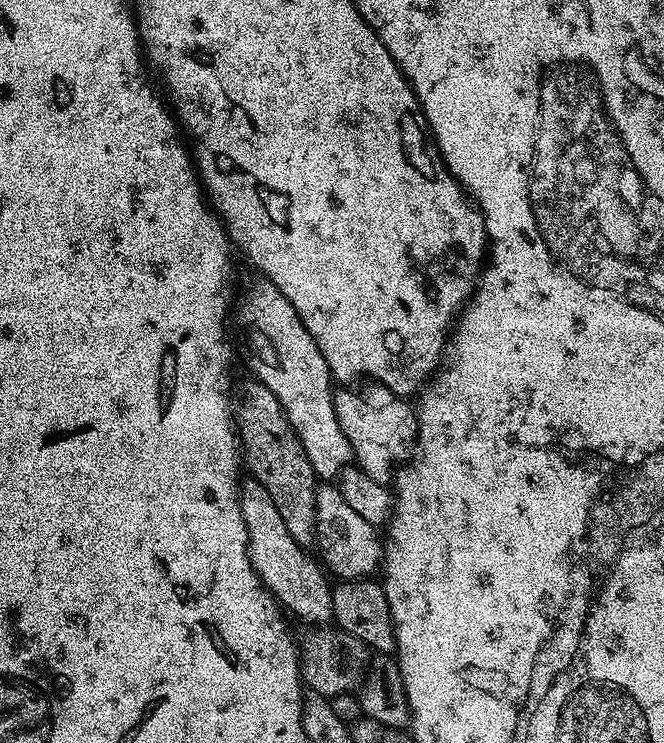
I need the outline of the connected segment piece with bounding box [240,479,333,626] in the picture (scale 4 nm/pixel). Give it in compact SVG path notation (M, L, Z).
M249 479L240 489L240 509L248 531L248 556L260 581L289 613L293 612L306 626L328 626L332 619L332 590L325 569L299 544L282 522L274 498L257 482Z

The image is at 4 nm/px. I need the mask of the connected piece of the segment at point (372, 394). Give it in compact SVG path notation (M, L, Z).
M368 382L360 387L364 386L365 388L360 388L357 392L340 390L344 392L335 393L338 422L350 442L355 463L359 468L370 474L374 482L391 485L394 480L394 469L409 459L408 451L411 448L413 451L417 443L420 431L418 412L413 405L412 408L408 405L411 403L405 397L396 396L381 384Z

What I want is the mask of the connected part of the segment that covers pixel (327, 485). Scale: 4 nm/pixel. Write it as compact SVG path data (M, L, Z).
M324 482L316 489L316 531L314 542L320 546L319 559L323 567L333 577L341 581L367 580L373 575L372 571L379 569L382 564L382 536L378 533L377 525L366 522L353 510L346 498L342 498L339 487L332 482Z

